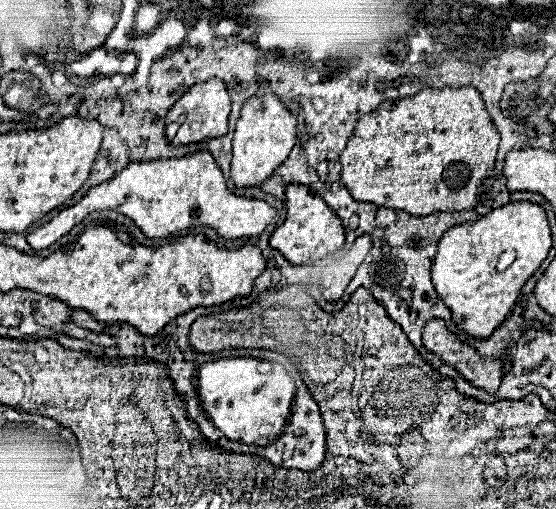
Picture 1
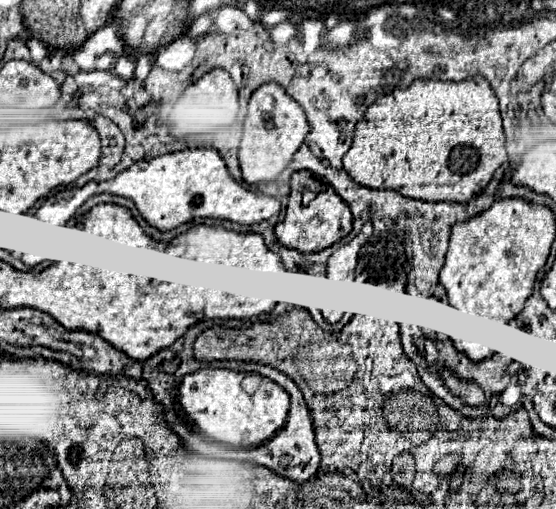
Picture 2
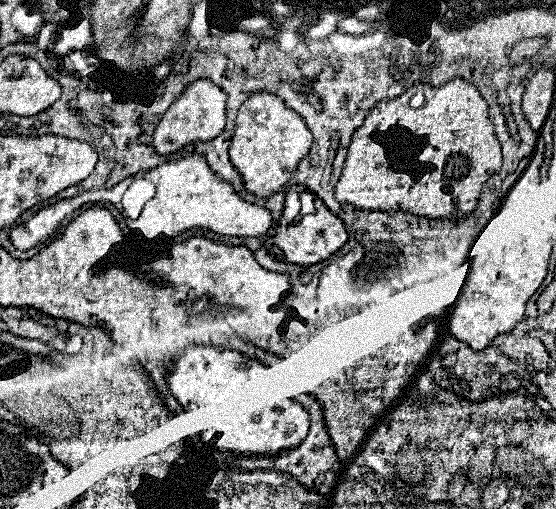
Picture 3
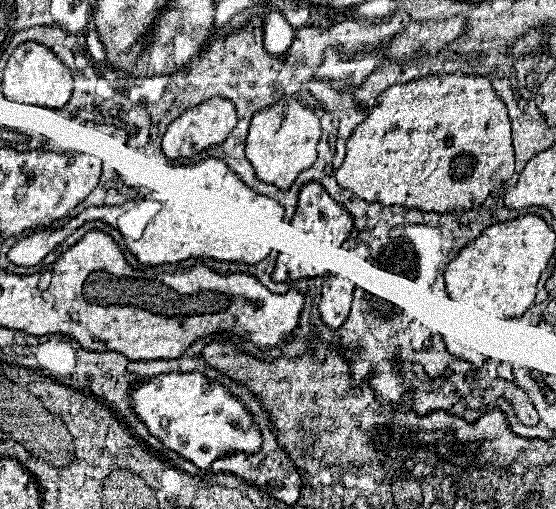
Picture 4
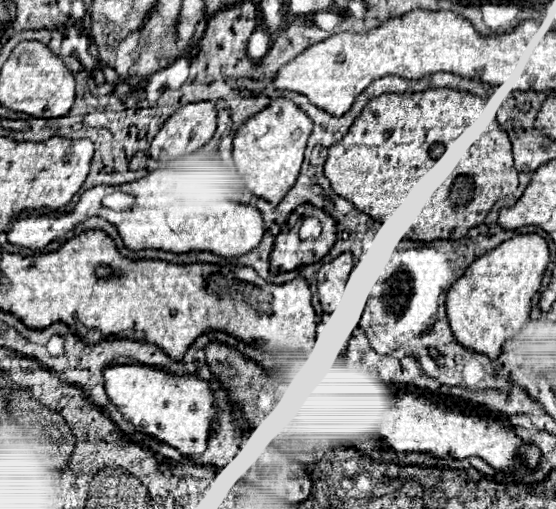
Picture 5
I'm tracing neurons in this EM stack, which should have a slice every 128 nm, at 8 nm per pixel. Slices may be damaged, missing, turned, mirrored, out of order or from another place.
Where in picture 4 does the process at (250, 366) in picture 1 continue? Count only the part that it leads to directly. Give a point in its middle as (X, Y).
(205, 421)

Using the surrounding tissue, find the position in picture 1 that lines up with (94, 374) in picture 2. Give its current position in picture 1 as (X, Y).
(97, 364)

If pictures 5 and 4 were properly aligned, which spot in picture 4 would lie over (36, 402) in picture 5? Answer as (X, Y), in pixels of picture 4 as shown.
(41, 418)

